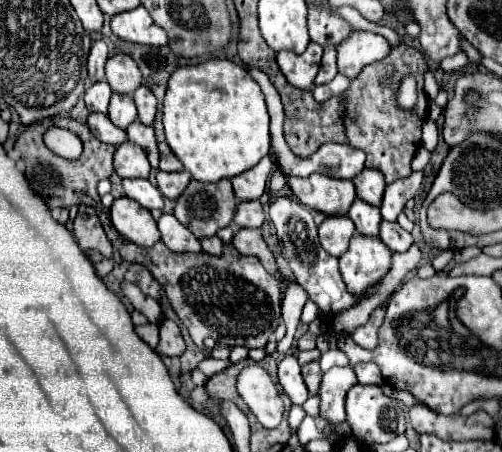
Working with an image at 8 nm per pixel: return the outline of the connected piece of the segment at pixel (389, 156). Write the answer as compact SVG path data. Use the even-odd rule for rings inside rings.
M398 44L392 48L386 60L366 66L350 82L350 88L342 94L344 128L346 128L348 144L364 150L366 166L382 170L388 184L412 172L410 162L416 150L420 148L422 122L426 120L426 112L428 112L428 98L424 94L426 72L428 72L428 64L424 60L424 54L406 44ZM406 74L412 74L418 80L418 106L414 106L412 110L400 110L394 98L398 80Z

